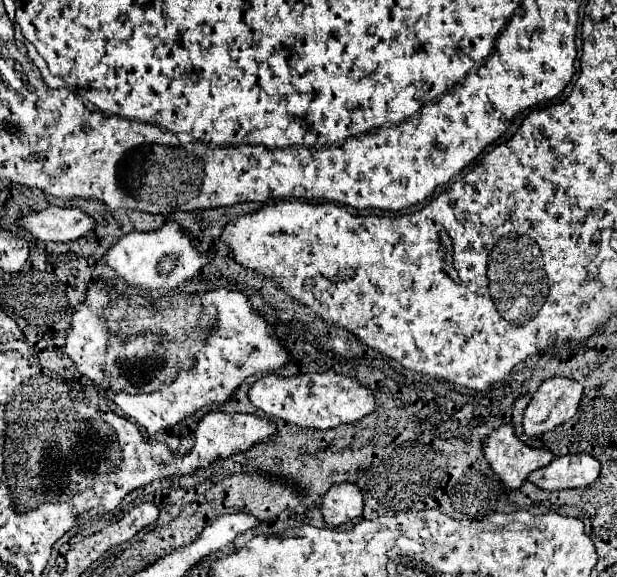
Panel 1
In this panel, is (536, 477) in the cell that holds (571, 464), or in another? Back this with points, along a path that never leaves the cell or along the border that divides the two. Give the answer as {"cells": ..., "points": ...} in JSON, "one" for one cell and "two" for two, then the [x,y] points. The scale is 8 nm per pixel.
{"cells":"one","points":[[564,479],[538,482]]}

